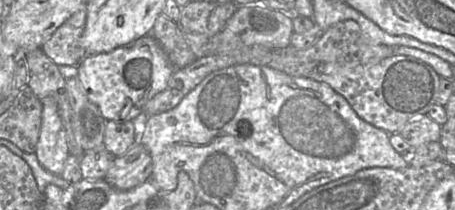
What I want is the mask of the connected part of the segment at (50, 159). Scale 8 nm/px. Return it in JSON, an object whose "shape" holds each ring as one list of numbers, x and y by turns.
{"shape":[[44,98,42,122,35,154,40,164,55,175,61,176,70,155,67,134,54,99]]}

